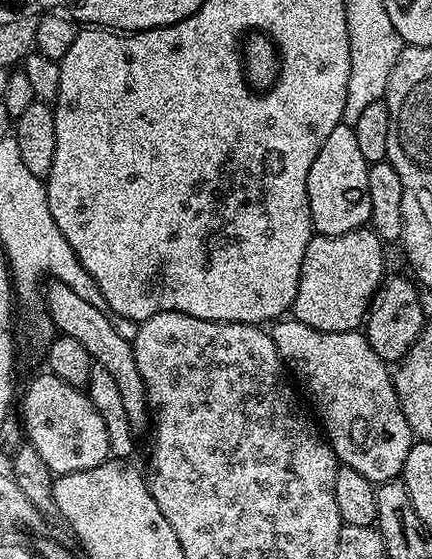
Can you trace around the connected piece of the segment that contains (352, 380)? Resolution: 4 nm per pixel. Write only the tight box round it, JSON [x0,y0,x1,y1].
[271,318,415,485]

